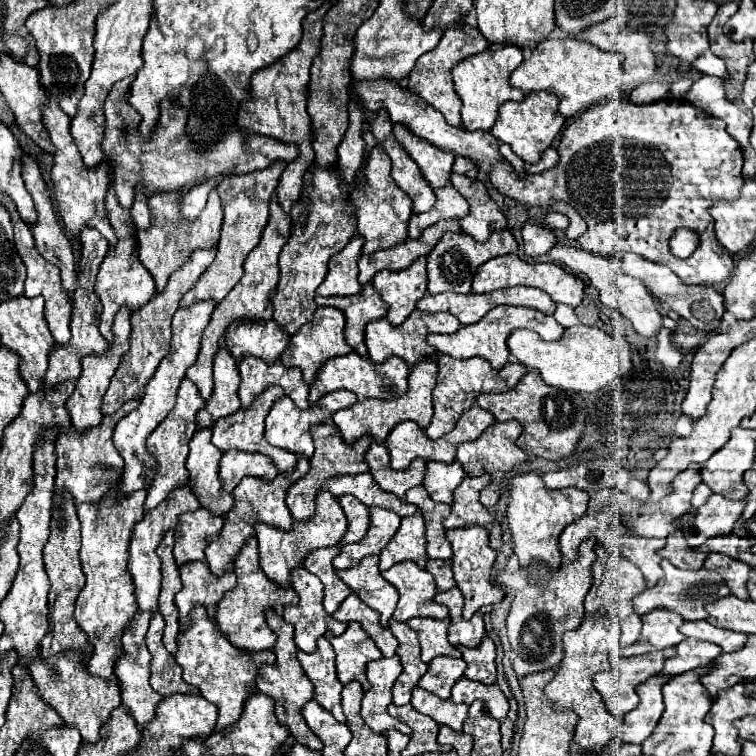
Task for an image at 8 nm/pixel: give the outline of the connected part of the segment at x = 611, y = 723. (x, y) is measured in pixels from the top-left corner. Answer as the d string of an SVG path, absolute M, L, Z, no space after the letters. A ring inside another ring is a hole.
M602 613L586 615L578 629L568 631L564 635L564 659L558 667L556 677L544 689L546 697L556 705L558 711L572 709L580 717L578 723L576 723L574 743L584 753L602 753L606 749L606 745L614 739L614 735L618 733L618 727L622 725L620 719L616 719L614 715L608 713L600 693L592 685L592 677L598 671L604 671L604 669L610 667L608 645L602 643L606 635L608 635L608 627L604 623Z

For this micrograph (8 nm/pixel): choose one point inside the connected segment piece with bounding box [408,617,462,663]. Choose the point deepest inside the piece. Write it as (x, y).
(433, 633)

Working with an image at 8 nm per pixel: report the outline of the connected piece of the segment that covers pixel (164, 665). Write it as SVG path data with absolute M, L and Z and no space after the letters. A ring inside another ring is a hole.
M160 611L154 613L150 619L150 629L146 633L146 645L152 653L152 677L150 685L154 691L158 691L162 697L168 697L172 693L198 693L196 687L188 685L182 679L182 667L174 661L174 655L170 655L162 643L164 633L164 619Z

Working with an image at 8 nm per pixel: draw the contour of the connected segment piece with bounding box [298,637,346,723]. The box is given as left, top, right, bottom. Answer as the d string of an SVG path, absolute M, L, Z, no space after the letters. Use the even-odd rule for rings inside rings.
M326 637L318 639L316 651L312 651L312 653L298 651L298 661L302 663L308 679L314 685L314 699L326 711L330 711L340 723L346 723L346 717L344 717L342 705L340 705L342 683L338 681L334 659L336 659L334 649L330 647L330 641Z

